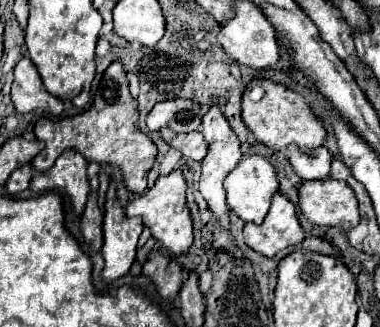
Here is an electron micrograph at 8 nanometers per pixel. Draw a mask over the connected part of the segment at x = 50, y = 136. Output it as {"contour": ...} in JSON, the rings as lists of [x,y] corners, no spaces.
{"contour":[[[113,62],[99,84],[99,90],[95,94],[95,100],[91,108],[83,114],[63,118],[63,120],[51,120],[41,118],[35,124],[35,136],[39,142],[45,142],[45,150],[39,152],[31,166],[37,172],[45,172],[53,166],[53,162],[65,152],[65,150],[77,150],[85,156],[87,162],[97,164],[113,164],[123,170],[123,182],[129,192],[141,194],[147,186],[147,172],[153,166],[153,160],[157,156],[157,146],[147,138],[139,126],[137,126],[137,102],[129,96],[129,86],[125,78],[125,70],[121,62]]]}

